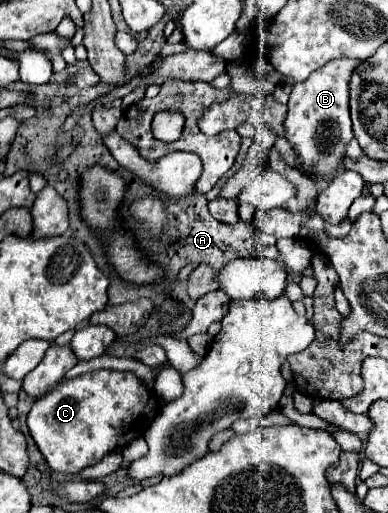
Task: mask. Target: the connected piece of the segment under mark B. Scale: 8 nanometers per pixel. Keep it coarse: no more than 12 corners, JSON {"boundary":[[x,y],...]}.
{"boundary":[[332,60],[292,88],[284,134],[304,176],[330,182],[354,138],[348,82]]}

